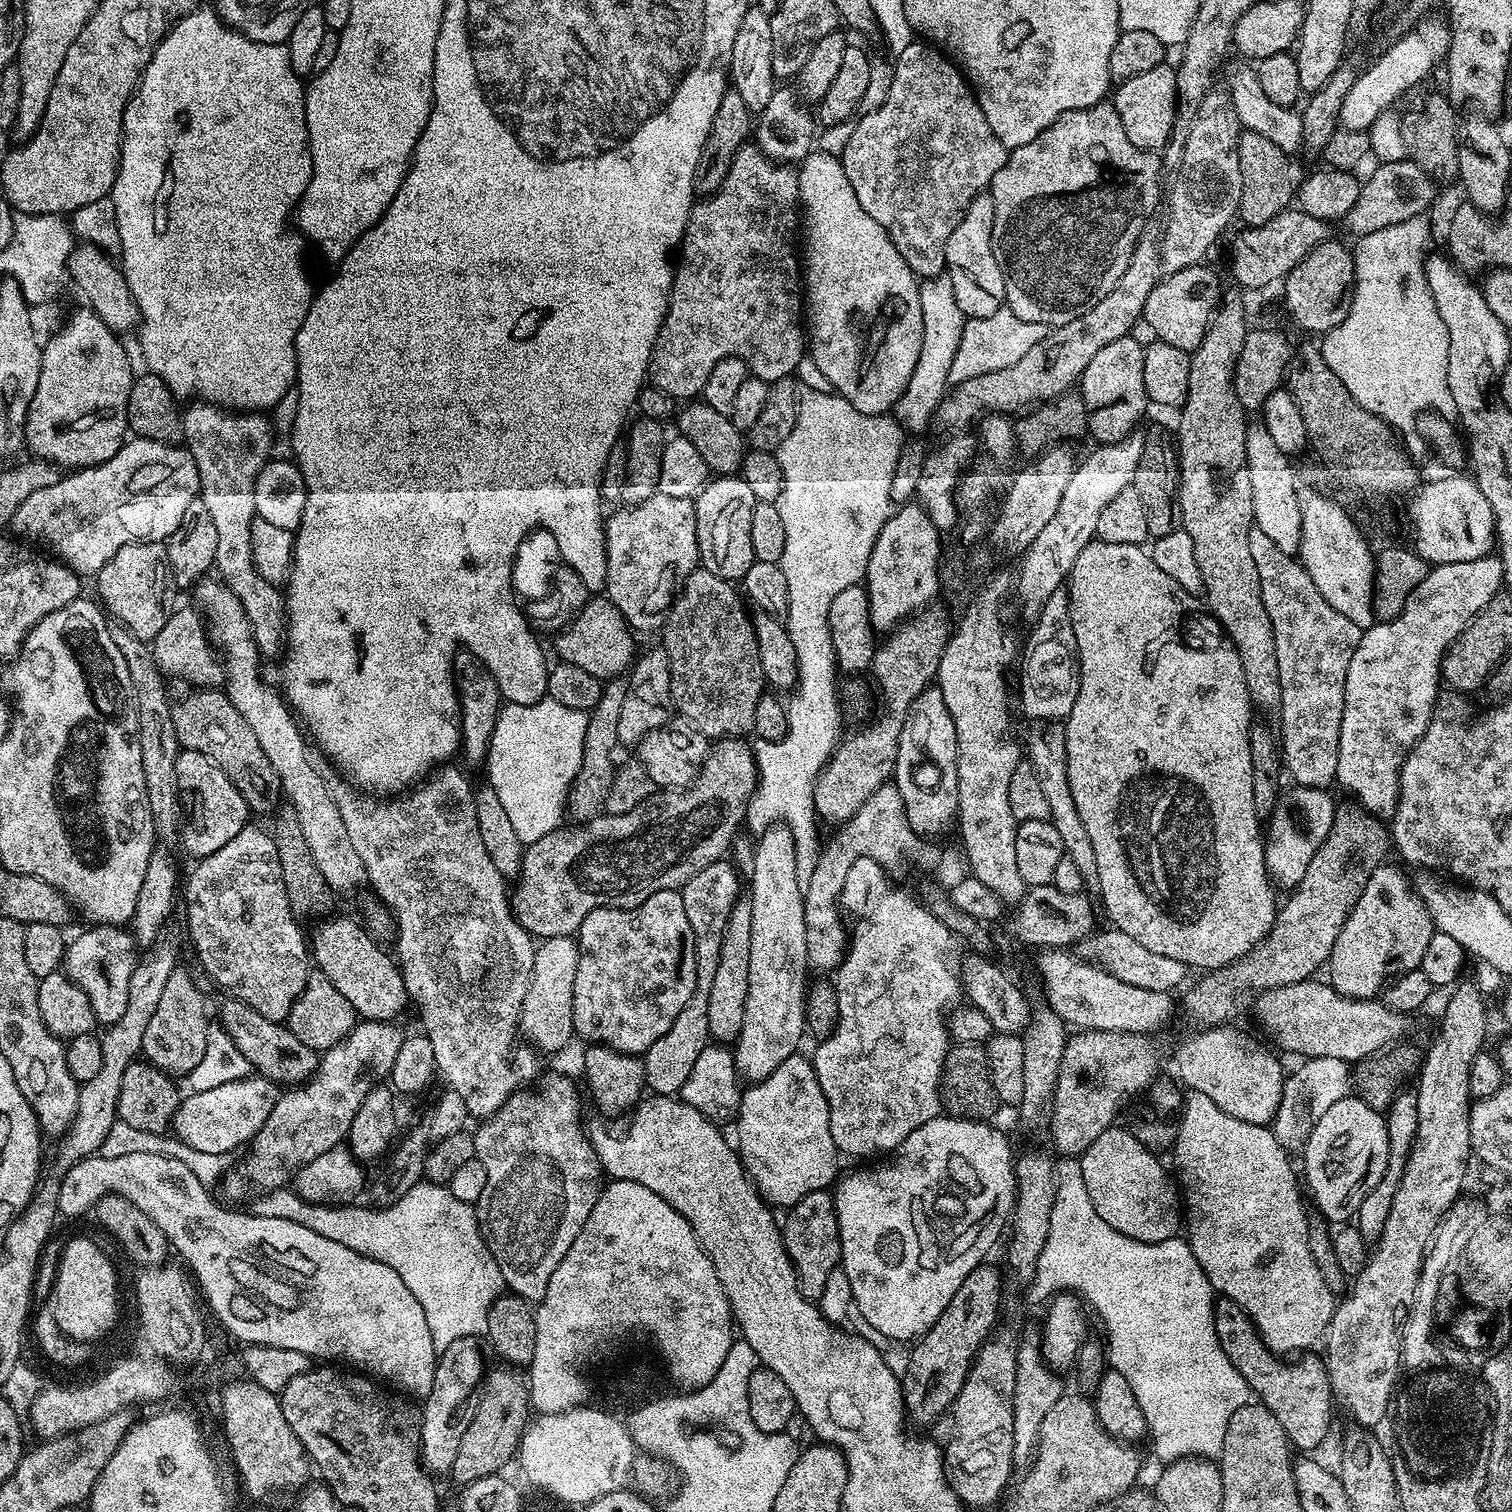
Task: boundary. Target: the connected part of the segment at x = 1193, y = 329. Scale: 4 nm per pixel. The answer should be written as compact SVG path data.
M1198 263L1177 272L1167 273L1157 280L1154 290L1150 290L1150 298L1146 298L1142 317L1143 323L1148 323L1155 339L1170 342L1170 346L1178 346L1189 354L1195 352L1202 342L1222 299L1219 278L1204 267L1203 263Z

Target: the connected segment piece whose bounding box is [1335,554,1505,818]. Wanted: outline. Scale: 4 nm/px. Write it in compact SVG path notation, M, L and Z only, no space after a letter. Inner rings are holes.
M1489 554L1482 558L1474 558L1474 562L1450 562L1449 564L1437 564L1429 567L1426 578L1418 582L1414 594L1406 602L1402 614L1393 620L1381 620L1373 623L1371 628L1363 629L1360 633L1358 650L1354 650L1354 658L1350 658L1350 666L1346 666L1346 690L1344 691L1344 709L1342 710L1342 730L1338 738L1338 770L1335 783L1341 784L1349 792L1351 799L1359 804L1364 811L1377 818L1390 818L1396 810L1396 803L1400 797L1400 771L1404 765L1408 752L1422 738L1422 734L1428 728L1432 717L1432 711L1436 709L1436 698L1442 688L1442 665L1444 653L1447 652L1456 639L1468 628L1468 624L1488 605L1490 598L1494 598L1505 587L1504 564L1499 555Z

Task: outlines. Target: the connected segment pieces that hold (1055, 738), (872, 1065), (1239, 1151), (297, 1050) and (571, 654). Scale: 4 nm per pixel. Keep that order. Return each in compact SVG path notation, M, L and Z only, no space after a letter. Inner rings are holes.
M1044 726L1041 732L1036 732L1026 744L1026 759L1034 766L1038 774L1038 782L1042 782L1042 790L1046 794L1046 806L1048 807L1048 819L1058 830L1062 837L1067 859L1078 866L1078 874L1084 880L1084 888L1090 890L1099 889L1098 862L1094 858L1094 846L1086 834L1086 826L1082 818L1078 818L1078 806L1074 806L1074 794L1070 794L1070 778L1068 777L1068 759L1066 758L1066 742L1064 733L1059 727Z
M858 858L854 866L850 866L850 874L846 874L846 882L842 886L840 907L856 919L856 925L851 925L850 939L844 954L844 961L834 972L834 985L838 998L838 1018L836 1028L827 1039L821 1039L816 1045L816 1053L811 1053L812 1068L818 1078L818 1086L822 1086L822 1094L826 1094L826 1106L830 1110L830 1134L834 1134L834 1146L845 1157L872 1156L875 1152L891 1153L918 1126L930 1122L941 1115L940 1079L944 1073L944 1059L950 1047L950 1028L946 1023L946 1013L962 996L962 980L958 975L958 960L956 964L957 937L953 936L942 922L938 922L930 910L923 907L911 892L903 892L896 884L888 881L889 873L874 858Z
M1189 1091L1187 1095L1183 1097L1182 1107L1178 1112L1180 1125L1174 1128L1174 1143L1171 1145L1171 1148L1173 1147L1172 1160L1176 1163L1177 1170L1180 1171L1178 1184L1182 1189L1182 1204L1186 1209L1186 1228L1188 1224L1186 1239L1188 1245L1192 1248L1194 1258L1198 1258L1198 1266L1202 1266L1213 1293L1232 1299L1232 1301L1243 1308L1243 1312L1249 1316L1255 1325L1262 1342L1267 1345L1271 1352L1280 1356L1286 1356L1289 1355L1286 1354L1288 1352L1296 1354L1307 1351L1314 1347L1312 1345L1319 1343L1329 1322L1332 1320L1336 1296L1326 1286L1326 1282L1310 1254L1310 1246L1308 1245L1308 1221L1310 1216L1309 1213L1304 1213L1304 1204L1300 1201L1302 1188L1298 1183L1297 1169L1295 1172L1292 1169L1291 1162L1288 1161L1288 1156L1290 1156L1289 1149L1280 1144L1271 1127L1255 1124L1254 1122L1242 1122L1242 1118L1234 1118L1230 1114L1226 1114L1226 1110L1214 1106L1214 1102L1210 1102L1210 1098L1206 1098L1206 1094Z
M224 998L220 1004L220 1020L225 1032L230 1034L234 1046L242 1050L242 1054L252 1063L253 1069L259 1075L275 1080L284 1086L296 1086L309 1079L315 1072L318 1063L318 1053L313 1048L298 1042L294 1034L283 1023L262 1018L258 1010L235 998Z
M604 594L593 595L583 610L577 612L570 623L559 629L555 636L556 652L560 655L557 657L563 663L579 666L602 682L623 677L638 652L634 629L626 622L622 610L618 610L618 606L614 606L614 602Z

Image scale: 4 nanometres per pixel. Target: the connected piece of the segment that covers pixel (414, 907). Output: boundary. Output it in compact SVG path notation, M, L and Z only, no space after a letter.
M452 766L433 768L415 786L407 789L403 794L381 799L384 800L381 804L376 801L379 799L369 798L361 789L349 786L347 783L335 785L334 795L338 810L342 814L342 822L346 822L346 834L350 837L350 842L353 844L358 858L362 858L367 883L369 885L372 883L377 894L381 896L377 897L387 905L394 917L394 941L396 940L394 956L398 961L398 967L408 991L408 999L413 1005L417 1004L420 1010L420 1024L424 1027L421 1028L423 1035L428 1036L434 1045L434 1058L439 1079L442 1078L448 1083L445 1084L447 1091L462 1094L463 1100L466 1101L469 1117L487 1118L495 1114L508 1101L513 1092L519 1092L525 1086L531 1085L528 1083L531 1082L532 1075L540 1068L539 1058L541 1059L541 1057L527 1043L516 1044L520 1011L526 990L530 986L530 978L534 970L534 954L538 944L533 936L517 922L516 916L512 913L509 889L507 887L504 889L506 879L498 872L497 867L490 862L490 857L486 854L486 848L483 846L482 837L479 834L478 814L475 813L474 784L471 784L458 769L448 767Z

